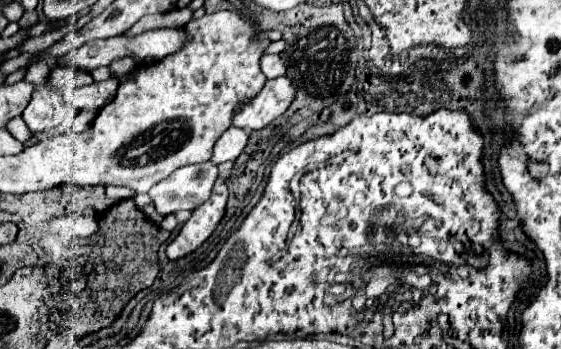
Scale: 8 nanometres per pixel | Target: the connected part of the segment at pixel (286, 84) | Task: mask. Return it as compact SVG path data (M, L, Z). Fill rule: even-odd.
M287 76L267 80L263 90L233 116L233 126L245 130L261 130L279 118L295 100L293 82Z

